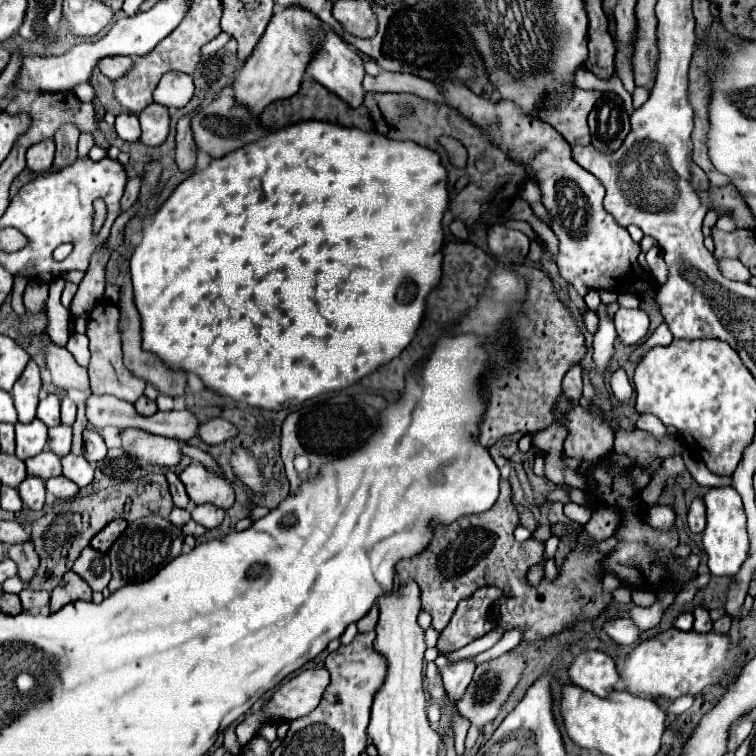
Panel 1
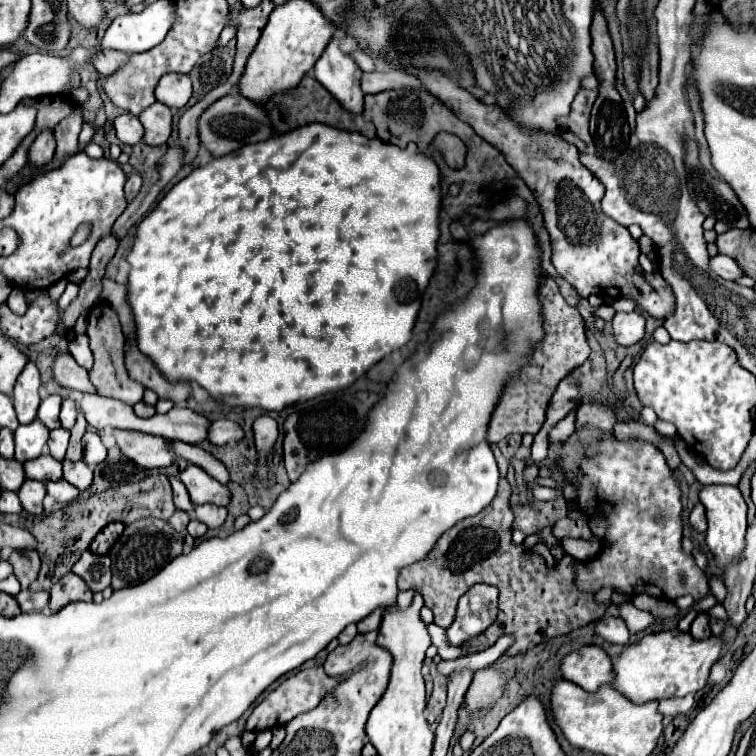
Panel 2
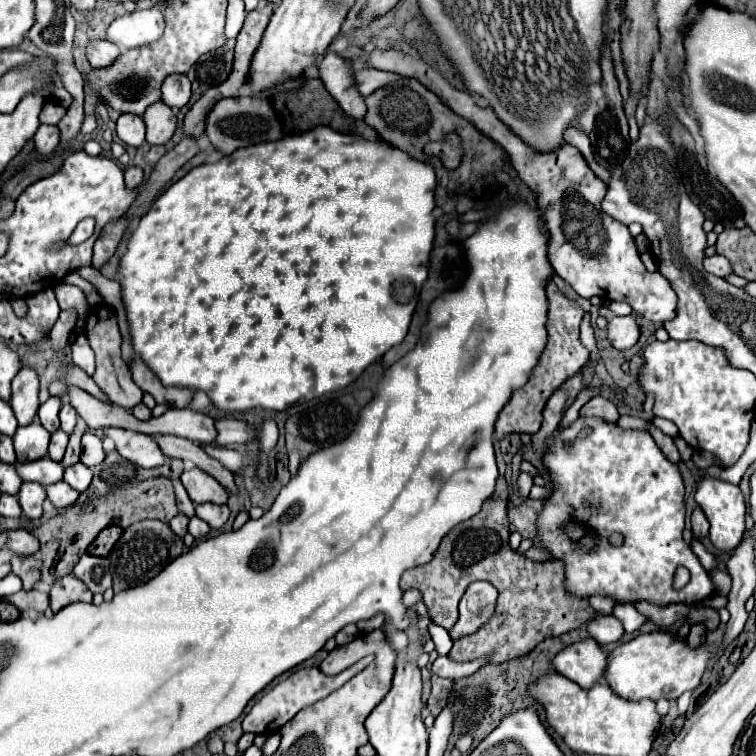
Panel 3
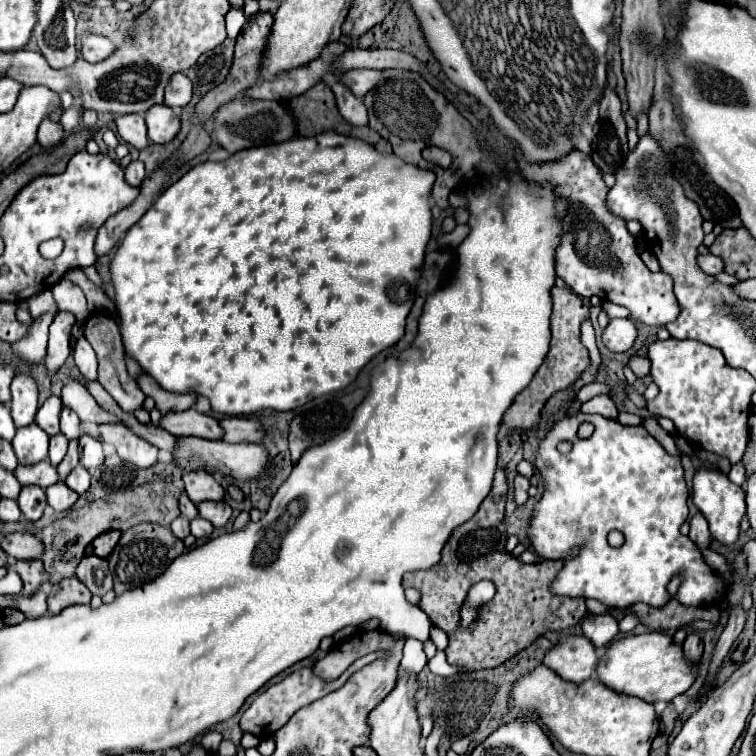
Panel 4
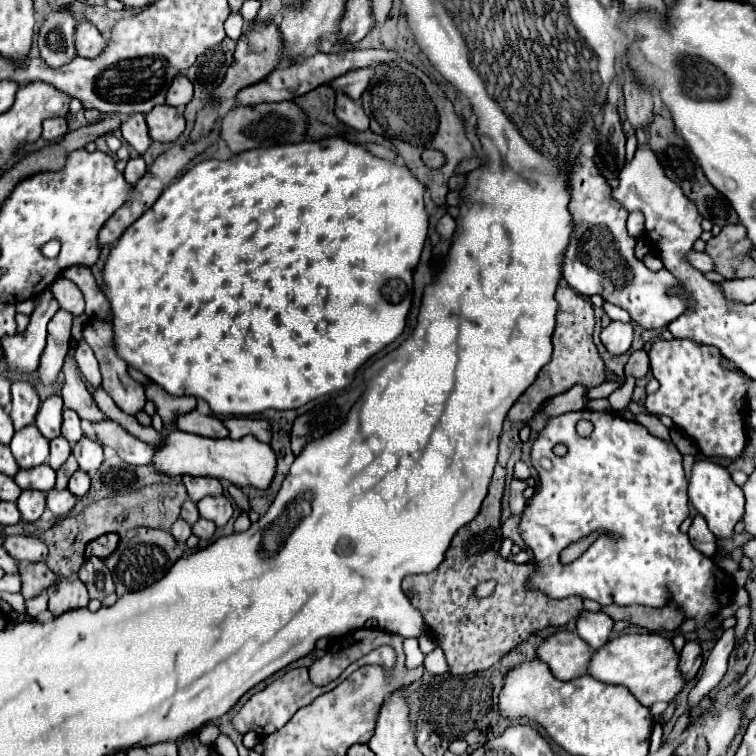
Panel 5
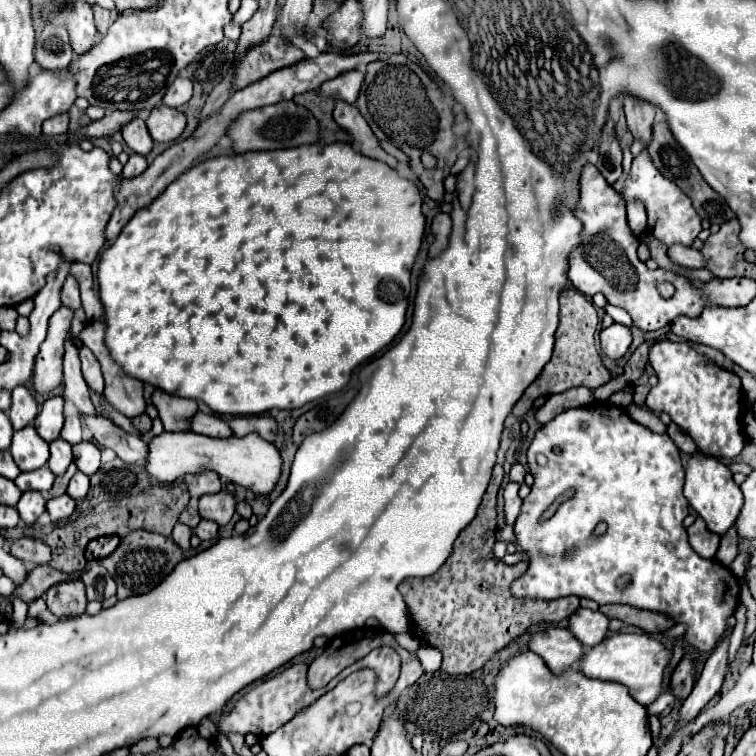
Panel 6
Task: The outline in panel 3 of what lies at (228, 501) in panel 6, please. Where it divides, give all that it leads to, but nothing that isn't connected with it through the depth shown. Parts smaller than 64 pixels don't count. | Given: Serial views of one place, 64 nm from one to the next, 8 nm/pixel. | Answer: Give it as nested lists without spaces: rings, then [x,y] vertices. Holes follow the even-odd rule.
[[[200,504],[196,506],[196,516],[204,522],[210,524],[210,528],[222,528],[224,522],[228,520],[228,506],[218,506],[218,504]]]

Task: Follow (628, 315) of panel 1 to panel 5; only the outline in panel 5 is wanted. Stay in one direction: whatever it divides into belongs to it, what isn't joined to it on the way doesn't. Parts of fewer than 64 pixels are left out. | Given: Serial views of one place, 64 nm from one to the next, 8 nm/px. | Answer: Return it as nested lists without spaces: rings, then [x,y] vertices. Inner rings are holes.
[[[610,322],[610,326],[606,326],[602,330],[600,340],[610,354],[624,354],[626,350],[630,350],[632,336],[634,336],[634,328],[630,322],[628,324],[626,322]]]

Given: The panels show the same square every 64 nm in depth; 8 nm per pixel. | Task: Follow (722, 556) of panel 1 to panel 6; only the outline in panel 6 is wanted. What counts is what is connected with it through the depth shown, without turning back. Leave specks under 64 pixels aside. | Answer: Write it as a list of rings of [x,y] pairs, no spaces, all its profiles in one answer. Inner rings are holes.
[[[702,452],[692,454],[690,462],[688,462],[688,470],[686,470],[686,484],[684,484],[684,496],[688,498],[690,506],[706,520],[708,530],[716,532],[716,534],[726,534],[736,518],[740,516],[744,498],[742,498],[742,490],[734,484],[732,480],[732,472],[718,462],[712,456],[706,456]]]

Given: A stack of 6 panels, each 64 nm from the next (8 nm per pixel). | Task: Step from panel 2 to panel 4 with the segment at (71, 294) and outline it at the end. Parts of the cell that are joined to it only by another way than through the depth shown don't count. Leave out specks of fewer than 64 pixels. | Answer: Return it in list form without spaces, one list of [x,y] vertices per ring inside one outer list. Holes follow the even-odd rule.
[[[62,278],[58,284],[52,286],[52,294],[54,294],[60,310],[72,312],[78,322],[86,320],[86,316],[88,316],[86,296],[84,296],[84,292],[76,284],[72,284],[72,282]]]

